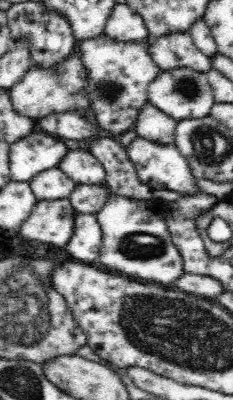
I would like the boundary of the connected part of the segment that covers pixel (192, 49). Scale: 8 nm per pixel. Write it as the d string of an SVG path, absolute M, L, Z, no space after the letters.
M174 32L160 37L149 37L148 53L161 70L191 68L207 73L212 69L212 61L197 50L188 32Z

